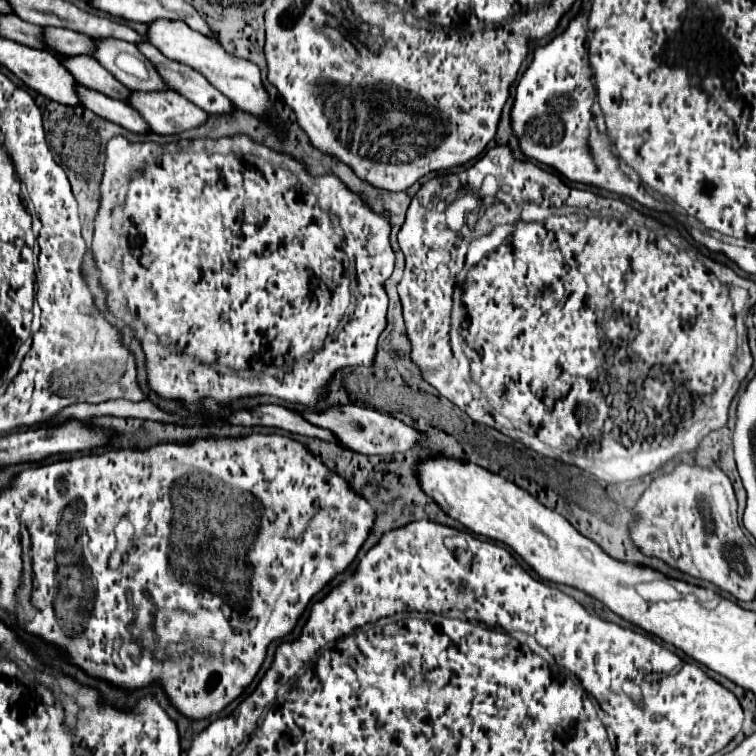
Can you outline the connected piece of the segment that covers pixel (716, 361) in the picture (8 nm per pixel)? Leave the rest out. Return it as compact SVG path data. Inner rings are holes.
M494 147L494 149L490 149L490 151L488 151L488 153L486 153L486 155L484 155L484 157L482 157L482 159L478 159L478 161L476 161L476 163L474 163L474 165L470 165L470 167L468 167L468 169L466 169L466 171L462 171L462 173L454 173L454 175L444 175L444 177L434 177L434 179L430 179L430 181L426 181L426 183L424 183L424 187L422 187L422 189L420 189L420 191L418 191L418 193L416 193L416 197L414 197L414 199L412 199L412 203L410 203L410 207L408 207L408 213L406 213L406 221L404 221L404 225L402 225L402 229L400 229L400 233L398 233L398 243L400 243L400 247L402 247L402 251L404 251L404 255L406 255L406 269L404 269L404 275L402 275L402 281L400 281L400 283L398 283L398 295L400 295L400 301L402 301L402 309L404 309L404 321L406 321L406 329L408 329L408 337L410 337L410 341L412 341L412 361L416 361L416 365L420 365L420 371L422 371L422 377L424 377L424 379L426 379L426 381L428 381L428 383L430 383L430 385L432 385L432 387L436 387L436 391L438 391L438 393L440 393L440 395L444 395L444 397L446 397L446 399L448 399L448 401L452 401L452 403L454 403L454 405L456 405L456 407L460 407L460 409L462 409L462 411L464 411L464 413L466 413L466 415L468 415L468 417L472 417L472 419L474 419L474 421L478 421L478 423L484 423L484 425L488 425L488 427L494 427L494 429L498 429L498 431L500 431L500 433L504 433L504 435L508 435L508 437L512 437L512 439L518 439L518 441L522 441L522 443L524 443L524 445L526 445L526 447L530 447L530 449L534 449L534 451L538 451L538 453L540 453L540 455L546 455L546 457L554 457L554 459L560 459L560 461L564 461L564 463L572 463L572 465L576 465L576 467L580 467L580 469L586 469L586 471L590 471L590 473L592 473L592 475L594 475L594 477L596 477L596 479L602 479L602 481L608 481L608 483L618 483L618 481L630 481L630 479L638 479L638 477L644 477L644 475L648 475L648 473L654 473L654 471L656 471L656 469L660 469L660 467L662 467L662 465L664 465L664 463L666 463L666 461L668 461L668 459L672 459L672 457L676 457L676 455L678 455L678 453L682 453L682 451L686 451L686 449L688 449L688 451L694 451L694 449L696 449L696 447L698 447L698 443L700 443L700 439L702 439L702 437L704 437L704 435L708 435L708 433L710 433L710 431L714 431L714 429L720 429L720 427L724 427L724 425L726 425L726 419L728 419L728 405L730 405L730 401L732 401L732 397L734 397L734 395L728 395L728 393L718 393L718 389L720 389L720 383L722 383L722 377L724 377L724 373L726 373L726 371L730 371L730 369L732 369L732 363L734 363L734 353L736 353L736 331L734 331L734 311L732 311L732 303L730 303L730 295L728 295L728 293L730 293L730 291L728 291L728 287L726 287L726 285L724 285L724 283L720 283L720 281L718 281L718 279L716 279L716 277L714 277L714 273L712 273L712 271L710 271L710 269L704 269L704 265L702 265L702 263L700 263L700 261L702 261L702 259L700 259L700 253L698 253L698 251L696 251L696 249L694 249L694 247L690 247L690 251L688 251L688 255L690 255L690 257L692 257L692 259L690 259L690 257L688 257L688 255L686 255L686 253L684 253L684 251L680 251L680 249L678 249L678 247L674 247L674 245L672 245L672 243L670 243L670 241L668 241L668 239L666 239L666 233L668 233L668 229L664 229L664 227L662 227L662 225L660 225L660 223L658 223L658 221L654 221L654 219L650 219L650 217L642 217L642 215L640 215L640 213L638 213L638 211L634 211L634 209L632 209L632 207L624 207L624 205L622 205L622 203L620 203L620 201L614 201L614 199L602 199L602 197L598 197L598 195L592 195L592 193L590 193L590 191L578 191L578 189L570 189L570 187L566 187L566 185L564 185L564 183L562 183L562 181L560 181L560 177L558 177L558 175L554 175L554 173L546 173L546 171L542 171L542 169L540 169L540 167L536 167L536 165L534 165L534 163L530 163L530 161L518 161L518 159L514 159L514 157L512 157L512 153L510 153L510 149L508 149L508 147ZM486 175L494 175L494 177L496 177L496 179L498 179L498 181L504 181L504 187L508 187L508 193L510 193L510 195L512 195L512 192L513 192L513 193L514 193L514 192L516 192L516 197L518 197L518 199L516 199L516 201L520 201L520 197L542 197L542 199L544 199L544 201L548 201L548 199L546 199L546 197L550 197L550 199L552 199L552 205L554 205L554 207L562 207L562 205L570 205L570 208L569 208L569 212L568 212L568 213L566 213L566 212L565 212L565 213L564 213L564 212L563 212L563 213L562 213L562 212L561 212L561 210L557 210L557 212L556 212L556 209L555 209L555 208L553 208L553 207L548 207L548 208L545 208L545 207L542 207L542 206L540 206L540 205L537 205L537 204L535 204L535 203L525 203L525 204L524 204L524 206L523 206L523 208L522 208L522 215L521 215L521 218L524 218L524 220L525 220L525 221L526 221L526 222L529 222L529 223L530 223L530 222L534 222L534 221L544 221L544 220L546 220L546 223L532 223L532 225L526 225L526 223L522 223L522 221L518 221L518 223L516 223L516 233L514 233L514 235L512 235L512 237L508 237L508 236L509 236L509 235L510 235L510 234L511 234L511 233L513 233L513 232L514 232L514 231L515 231L515 227L514 227L514 225L512 225L512 224L504 224L504 225L499 225L499 226L496 226L496 227L495 227L495 228L494 228L494 229L493 229L493 230L492 230L492 232L491 232L491 233L490 233L490 234L488 234L488 235L486 235L486 236L482 236L482 237L479 237L479 238L477 238L477 239L476 239L476 231L466 231L466 229L464 229L464 231L460 231L460 233L454 233L454 231L450 231L450 229L448 229L448 225L446 225L446 217L444 217L444 213L440 213L440 211L438 211L438 201L440 201L440 191L442 191L442 189L444 189L444 187L446 187L446 185L456 185L456 183L458 183L458 185L472 185L472 187L474 187L474 189L478 189L478 187L480 187L480 185L482 185L482 181L484 181L484 177L486 177ZM602 209L610 209L610 211L614 211L614 213L622 213L622 215L624 215L624 217L626 217L626 219L628 219L628 223L630 223L630 225L626 225L626 223L624 223L624 221L620 221L620 219L612 219L612 217L604 217L604 219L602 219L602 217L596 217L596 215L598 215L598 213L600 213L600 211L602 211ZM464 261L466 261L466 264L471 264L471 263L472 263L472 262L475 262L475 265L476 265L476 264L477 264L477 263L478 263L478 262L479 262L479 261L480 261L480 263L478 263L478 265L476 265L476 267L474 267L474 269L472 269L472 271L468 271L468 275L466 275L466 279L464 279L464 281L462 281L462 287L460 287L460 291L462 291L462 297L460 297L460 300L459 300L459 299L458 299L458 298L457 298L457 297L456 297L456 298L455 298L455 299L454 299L454 301L453 301L453 302L454 302L454 305L453 305L453 307L452 307L452 291L454 291L454 287L456 287L456 283L458 283L458 273L460 273L460 271L462 271L462 267L464 267Z

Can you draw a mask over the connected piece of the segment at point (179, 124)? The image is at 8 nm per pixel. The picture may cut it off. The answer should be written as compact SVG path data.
M136 93L132 107L146 117L158 135L178 135L196 129L208 121L208 113L196 107L180 93Z

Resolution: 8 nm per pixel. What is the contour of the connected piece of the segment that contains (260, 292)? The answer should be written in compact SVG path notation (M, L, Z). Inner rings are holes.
M246 135L242 137L232 137L232 139L218 139L218 141L212 141L212 139L198 139L198 141L204 141L204 143L196 143L196 141L190 141L190 145L156 145L156 143L128 143L124 137L114 137L110 143L108 143L108 149L106 149L106 171L104 171L104 179L102 179L102 205L100 205L100 211L98 211L98 217L96 217L96 231L94 231L94 243L92 243L92 253L94 253L94 259L96 259L96 265L100 269L100 279L102 279L102 285L108 289L108 305L110 305L110 311L114 313L114 317L118 317L120 321L128 323L134 331L136 331L136 337L142 341L142 349L146 353L146 365L148 365L148 383L150 387L164 399L182 399L186 409L190 413L198 413L198 405L196 401L202 399L202 397L212 397L220 403L220 407L228 409L230 407L230 401L232 399L238 399L238 397L248 397L248 395L272 395L272 397L278 397L278 399L284 399L284 401L290 401L290 403L302 403L302 405L308 405L308 407L314 407L318 399L324 397L324 389L326 389L326 383L328 379L332 377L332 373L340 367L350 367L350 365L372 365L372 359L374 359L374 351L376 351L376 341L386 325L386 309L388 309L388 295L384 291L384 281L392 275L392 269L394 269L394 251L390 247L390 241L388 241L388 235L390 235L390 223L388 223L388 217L380 217L378 213L372 213L368 211L366 207L362 207L360 199L354 197L350 191L346 191L346 187L340 183L338 177L334 175L324 175L324 177L318 177L318 179L312 179L306 171L304 171L304 165L302 163L294 163L296 159L288 157L288 155L282 155L282 153L276 153L264 145L258 145L258 143L252 143ZM332 217L336 217L339 221L339 232L332 229ZM342 261L350 262L355 271L355 281L348 283L342 273L344 273L344 267L342 267ZM350 286L351 286L351 303L353 297L356 298L355 308L353 312L347 311L348 323L336 333L336 325L342 321L344 317L344 309L348 307L348 301L350 301Z

